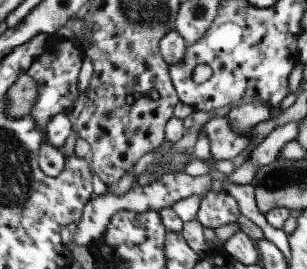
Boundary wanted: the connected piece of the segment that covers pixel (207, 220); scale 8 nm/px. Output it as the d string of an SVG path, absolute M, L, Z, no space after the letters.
M210 191L200 199L197 219L203 227L216 229L230 222L235 223L239 215L238 203L228 191Z

